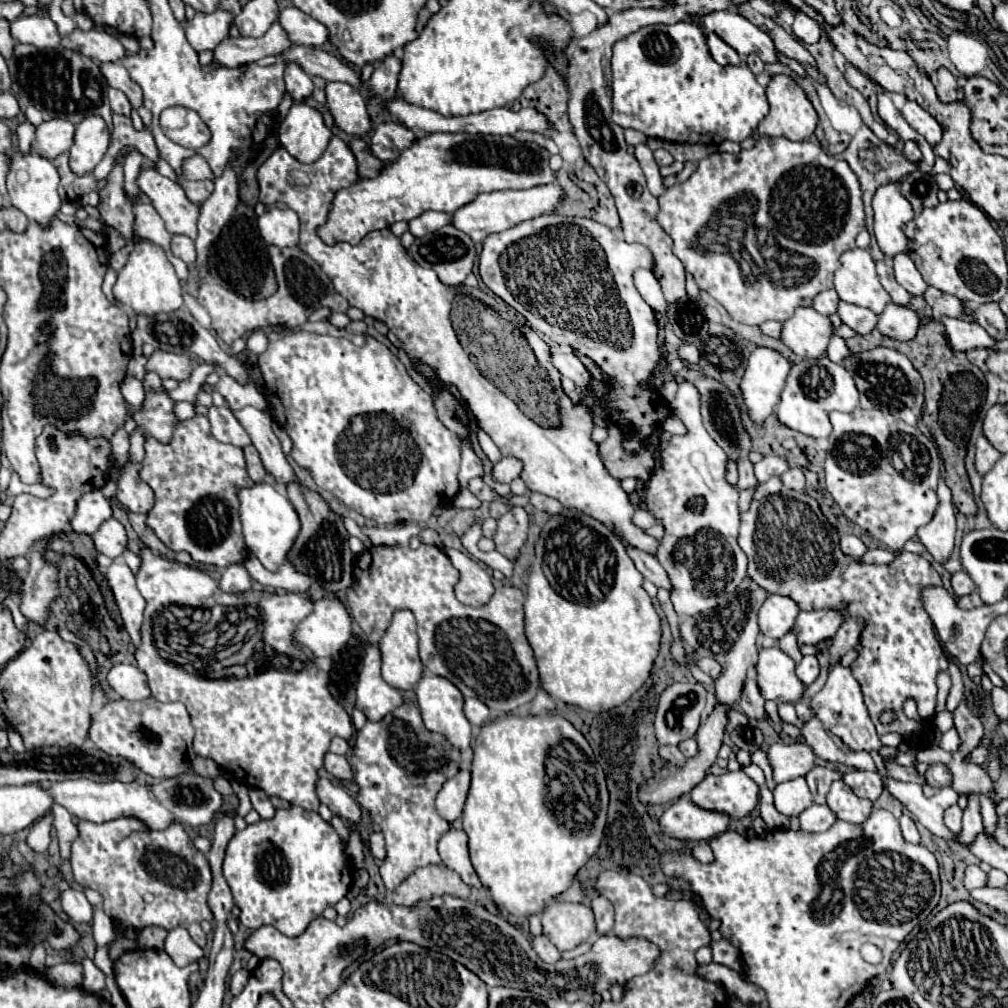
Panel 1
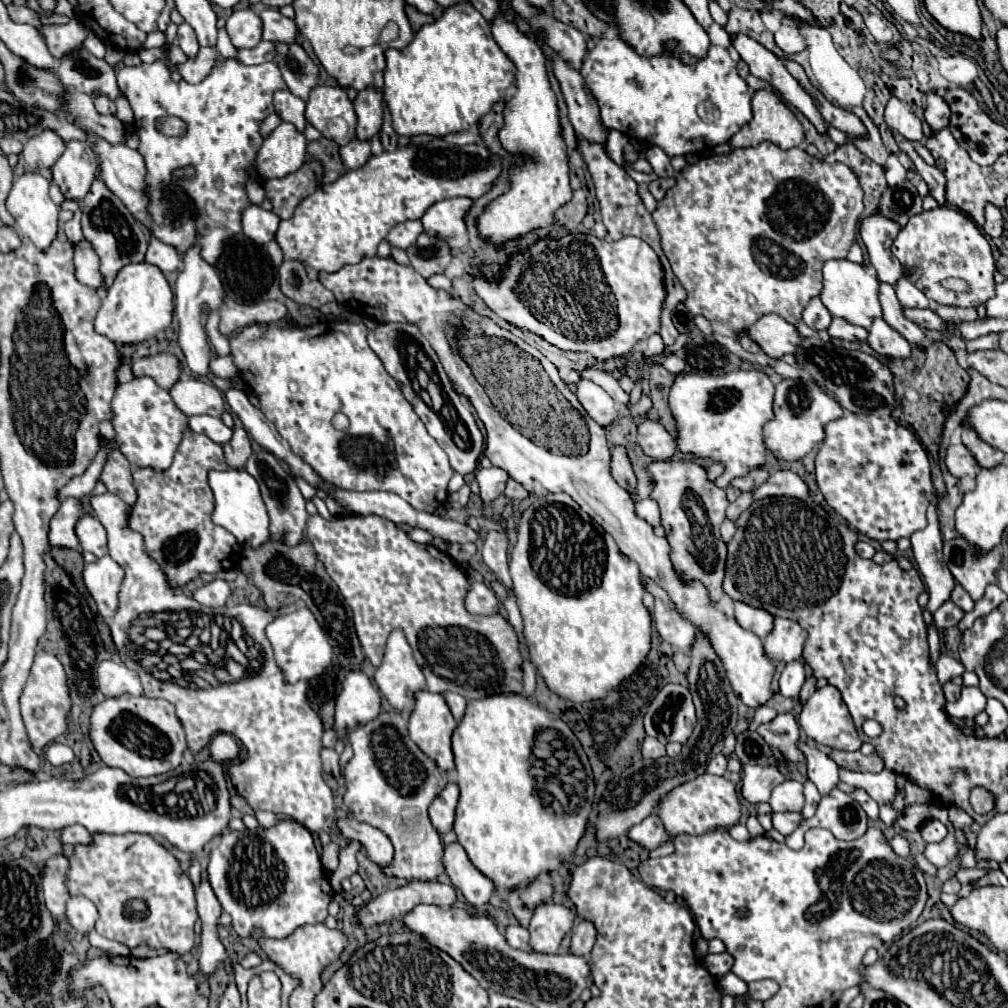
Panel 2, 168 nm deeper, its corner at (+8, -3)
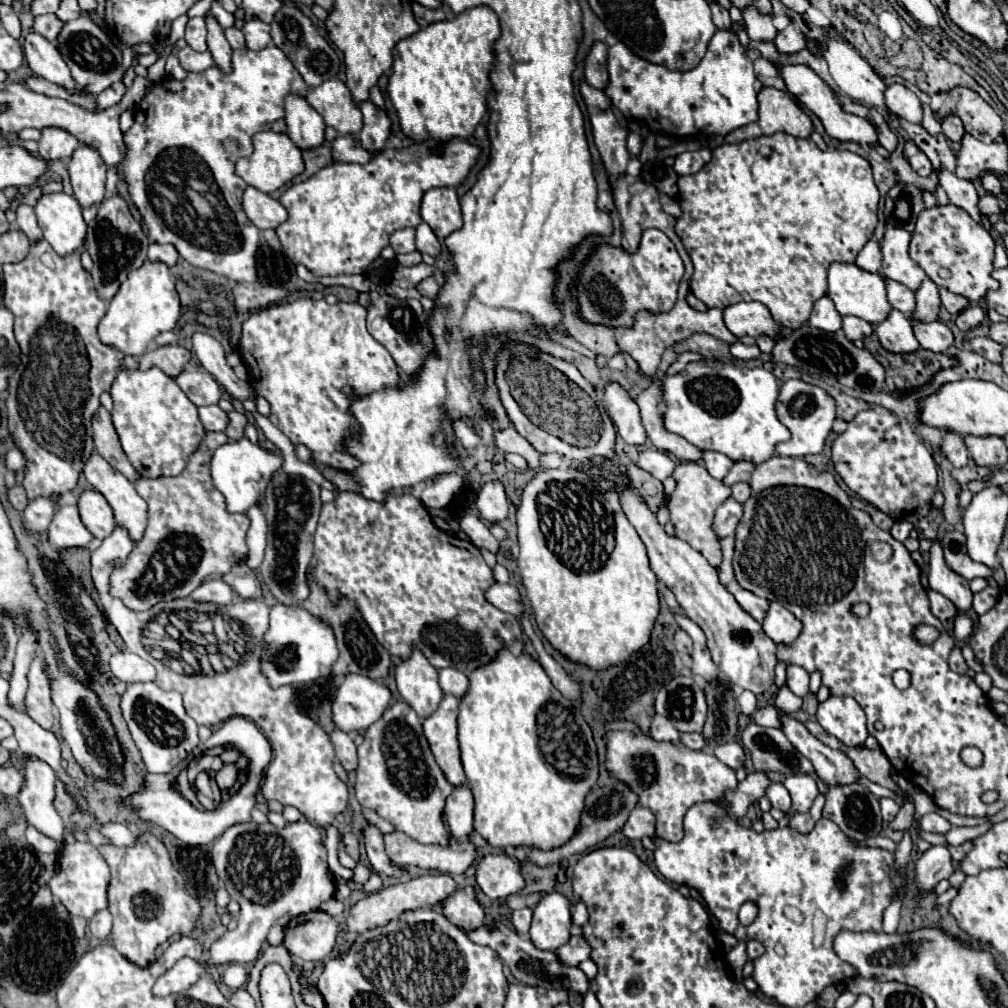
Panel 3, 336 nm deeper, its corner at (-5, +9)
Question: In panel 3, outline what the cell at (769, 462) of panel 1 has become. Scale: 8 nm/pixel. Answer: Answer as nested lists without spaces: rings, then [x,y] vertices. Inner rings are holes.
[[[734,462],[732,470],[722,478],[722,482],[728,486],[734,486],[738,482],[748,482],[752,468],[754,468],[754,464],[750,464],[750,462]]]

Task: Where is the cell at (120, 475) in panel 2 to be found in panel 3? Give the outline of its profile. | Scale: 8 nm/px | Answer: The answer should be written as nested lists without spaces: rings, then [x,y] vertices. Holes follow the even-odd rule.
[[[100,406],[96,416],[92,418],[92,430],[94,430],[94,448],[96,448],[96,452],[100,452],[100,456],[108,464],[112,464],[116,470],[120,470],[130,482],[138,480],[140,476],[136,474],[132,464],[124,456],[124,450],[120,448],[120,440],[116,436],[112,420],[110,420],[110,412],[104,406]]]

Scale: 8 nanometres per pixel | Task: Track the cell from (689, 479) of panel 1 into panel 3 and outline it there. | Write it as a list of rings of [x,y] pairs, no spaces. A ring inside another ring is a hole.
[[[696,462],[678,464],[674,470],[674,478],[678,486],[668,500],[668,510],[670,510],[670,522],[674,524],[676,536],[680,536],[680,540],[686,540],[692,548],[696,548],[712,566],[720,566],[722,552],[720,552],[720,542],[712,530],[712,518],[716,508],[730,498],[730,488],[724,486],[720,480],[712,478],[706,472],[706,468]]]

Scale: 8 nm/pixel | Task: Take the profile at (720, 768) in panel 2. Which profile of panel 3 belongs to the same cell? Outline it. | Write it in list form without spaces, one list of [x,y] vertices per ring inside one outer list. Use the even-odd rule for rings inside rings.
[[[738,742],[722,744],[722,746],[716,748],[714,754],[716,754],[716,758],[718,758],[722,764],[726,764],[726,766],[732,768],[732,770],[738,770],[740,766],[744,766],[744,760],[746,760],[744,748],[742,748]]]

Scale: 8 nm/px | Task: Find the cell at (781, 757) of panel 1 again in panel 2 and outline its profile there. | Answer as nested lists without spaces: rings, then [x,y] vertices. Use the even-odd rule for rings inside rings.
[[[745,766],[743,768],[743,786],[741,796],[747,798],[751,804],[767,802],[771,796],[771,790],[779,786],[785,778],[785,774],[775,768],[763,768],[763,766]]]

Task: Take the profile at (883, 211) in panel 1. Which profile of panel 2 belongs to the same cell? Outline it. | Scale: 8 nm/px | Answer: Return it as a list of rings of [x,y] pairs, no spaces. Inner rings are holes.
[[[879,210],[861,222],[861,238],[869,252],[869,262],[877,270],[877,278],[881,282],[895,284],[903,276],[903,266],[891,254],[891,244],[901,230],[895,220],[883,216]]]

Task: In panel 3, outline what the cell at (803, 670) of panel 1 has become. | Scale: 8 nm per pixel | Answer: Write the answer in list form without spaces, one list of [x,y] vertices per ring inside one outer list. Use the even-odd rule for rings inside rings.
[[[788,666],[786,670],[786,686],[800,698],[808,694],[808,672],[800,666]]]

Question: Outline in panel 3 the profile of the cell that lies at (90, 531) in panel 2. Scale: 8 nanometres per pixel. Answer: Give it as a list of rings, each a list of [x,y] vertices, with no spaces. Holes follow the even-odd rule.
[[[84,490],[80,494],[78,510],[80,510],[82,524],[100,540],[110,536],[112,530],[116,528],[116,520],[110,504],[96,490]]]

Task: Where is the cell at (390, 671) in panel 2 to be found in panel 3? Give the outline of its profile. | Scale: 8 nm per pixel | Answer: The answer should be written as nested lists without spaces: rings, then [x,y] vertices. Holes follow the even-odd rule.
[[[414,648],[412,656],[396,666],[396,684],[400,696],[414,708],[420,720],[428,718],[444,698],[438,684],[438,670],[426,656]]]

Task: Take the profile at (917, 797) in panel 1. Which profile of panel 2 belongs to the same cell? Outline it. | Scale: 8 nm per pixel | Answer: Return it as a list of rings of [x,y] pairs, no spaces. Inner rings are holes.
[[[839,768],[839,780],[847,782],[851,786],[865,788],[867,794],[881,806],[893,806],[893,802],[895,802],[895,796],[897,796],[895,772],[891,772],[891,770],[871,774],[871,772],[855,772],[849,768]]]

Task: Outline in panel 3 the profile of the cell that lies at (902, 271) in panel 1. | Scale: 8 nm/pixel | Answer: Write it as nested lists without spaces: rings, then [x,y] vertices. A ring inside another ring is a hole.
[[[924,280],[916,292],[916,308],[912,310],[910,320],[934,322],[938,320],[938,308],[940,308],[938,286],[932,280]]]

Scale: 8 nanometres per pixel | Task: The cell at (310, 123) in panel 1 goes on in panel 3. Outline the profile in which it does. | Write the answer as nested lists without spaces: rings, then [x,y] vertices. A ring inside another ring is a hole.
[[[266,130],[266,132],[258,132],[252,138],[252,142],[254,142],[254,152],[248,158],[248,164],[240,164],[240,160],[236,162],[236,176],[240,176],[248,186],[254,186],[254,188],[270,194],[304,170],[302,150],[298,146],[294,146],[294,142],[288,138],[288,134],[276,134],[276,132]]]

